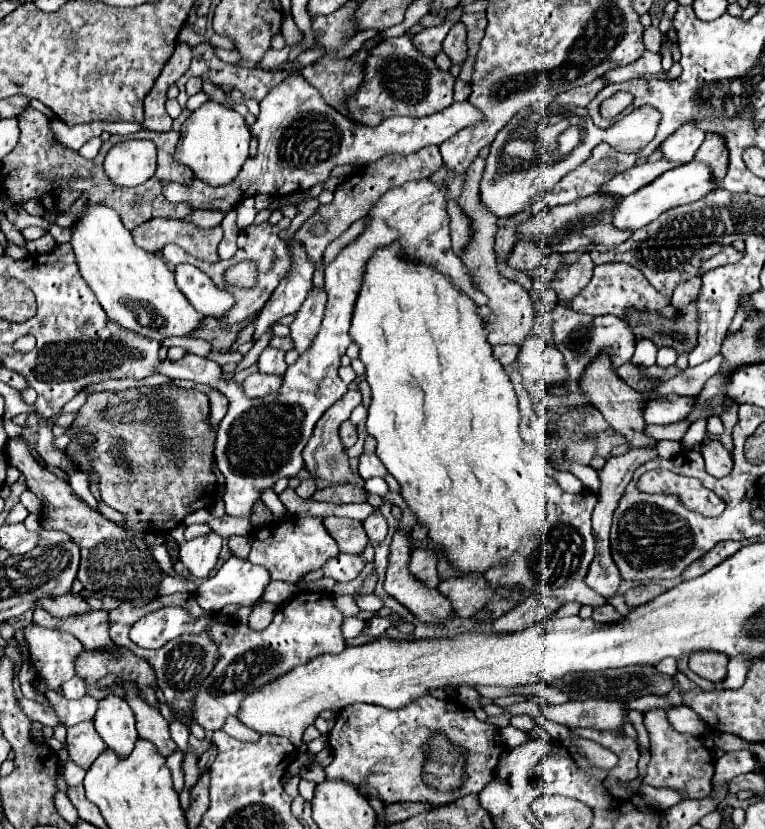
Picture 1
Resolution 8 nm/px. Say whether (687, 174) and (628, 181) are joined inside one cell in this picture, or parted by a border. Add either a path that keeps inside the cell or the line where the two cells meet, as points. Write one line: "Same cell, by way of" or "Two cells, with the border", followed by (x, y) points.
Two cells, with the border (623, 198), (635, 193), (638, 189), (643, 189), (646, 185), (660, 177), (662, 173), (667, 173), (683, 164)

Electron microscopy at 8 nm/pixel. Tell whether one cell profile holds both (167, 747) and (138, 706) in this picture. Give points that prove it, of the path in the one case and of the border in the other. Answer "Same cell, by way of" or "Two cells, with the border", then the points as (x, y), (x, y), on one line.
Same cell, by way of (157, 729)

